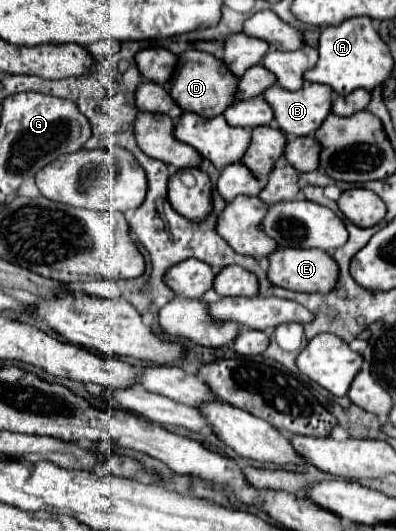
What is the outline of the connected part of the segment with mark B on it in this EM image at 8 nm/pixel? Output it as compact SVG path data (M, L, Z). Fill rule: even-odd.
M305 83L299 91L285 91L273 85L263 97L273 107L281 131L291 135L313 135L331 113L333 91L319 83Z

